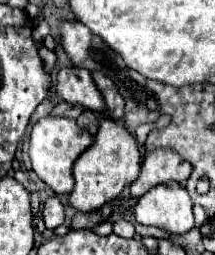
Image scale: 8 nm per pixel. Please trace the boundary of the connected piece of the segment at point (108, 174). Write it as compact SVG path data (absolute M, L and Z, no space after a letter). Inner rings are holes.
M101 119L99 133L95 135L93 145L77 159L73 167L75 189L69 195L69 205L77 213L95 213L103 205L117 201L123 191L137 179L141 167L141 153L135 143L135 137L127 131L125 125Z

